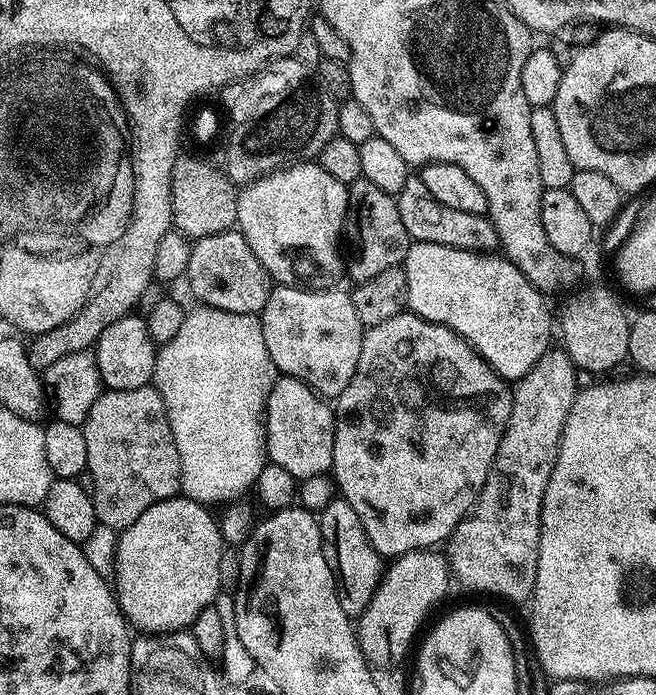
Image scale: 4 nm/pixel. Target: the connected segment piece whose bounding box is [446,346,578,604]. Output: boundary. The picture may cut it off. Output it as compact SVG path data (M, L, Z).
M552 346L542 354L542 358L538 358L538 362L534 362L532 369L521 380L515 381L508 427L502 434L498 454L488 471L476 505L470 515L461 520L460 525L453 530L446 544L446 559L451 575L460 579L462 587L469 588L472 592L485 592L488 596L501 596L502 599L513 600L516 604L523 600L524 603L531 601L536 585L542 498L546 494L554 462L558 458L560 435L568 411L578 391L576 376L578 369L564 348Z

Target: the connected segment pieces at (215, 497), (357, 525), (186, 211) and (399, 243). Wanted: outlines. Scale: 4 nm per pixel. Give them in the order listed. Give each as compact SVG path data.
M196 306L196 309L189 311L186 318L182 322L181 328L178 330L178 334L174 334L174 338L170 338L170 342L159 345L156 353L156 374L154 377L154 387L158 390L158 394L162 398L162 402L166 406L166 414L168 415L168 421L170 422L170 430L174 434L174 442L178 446L178 458L180 459L180 486L181 493L188 497L189 500L198 501L205 506L213 506L212 504L226 504L231 501L235 501L237 498L243 497L243 494L247 489L248 491L255 485L259 476L259 472L264 468L266 463L266 449L264 447L264 409L268 407L268 395L270 390L274 386L274 382L277 378L276 367L274 362L270 358L270 350L266 350L266 338L262 338L262 326L260 325L260 317L256 314L234 314L230 310L218 310L217 308L210 308L207 306Z
M334 498L325 508L321 508L318 519L320 533L324 539L326 562L336 579L338 602L349 618L356 618L366 610L368 603L374 598L386 569L385 561L380 553L374 550L362 526L362 518L354 514L354 506L350 506L344 499Z
M177 156L172 175L172 223L175 231L198 241L210 234L233 231L237 218L238 188L227 171L223 167L215 168L200 156Z
M363 178L347 185L347 189L346 244L348 240L352 257L349 255L346 260L346 276L353 285L358 285L382 274L382 270L401 267L414 241L402 223L402 214L398 214L396 197Z

